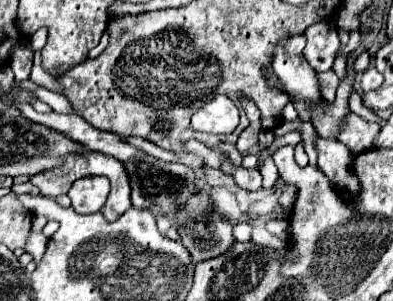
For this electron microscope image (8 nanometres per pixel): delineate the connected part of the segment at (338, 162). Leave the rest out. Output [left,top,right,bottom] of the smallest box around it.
[316,137,358,195]

